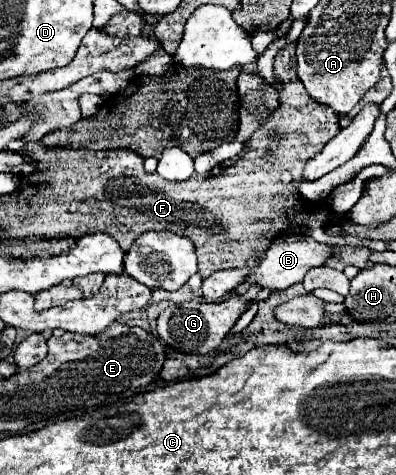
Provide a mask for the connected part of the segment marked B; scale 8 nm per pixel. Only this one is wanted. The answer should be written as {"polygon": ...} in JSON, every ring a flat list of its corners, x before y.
{"polygon":[[298,237,298,239,276,239,266,257,260,263,260,269,254,273,254,277,248,279,248,283,258,283,270,291,282,291,288,289,294,283,302,283,304,275,312,269,312,267,320,267,324,265,330,257,334,257,334,247,332,245,324,245,324,243,316,243,312,237]]}

